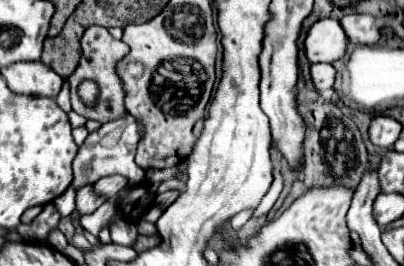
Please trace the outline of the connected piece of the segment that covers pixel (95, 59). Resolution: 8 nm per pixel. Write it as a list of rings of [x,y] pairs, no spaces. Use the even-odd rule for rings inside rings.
[[[99,25],[87,27],[87,31],[83,33],[83,39],[81,39],[81,47],[83,47],[83,55],[81,55],[79,67],[67,79],[69,81],[69,95],[71,95],[71,91],[75,91],[75,87],[83,79],[93,79],[99,85],[101,95],[99,95],[99,103],[93,109],[91,107],[83,107],[79,103],[77,95],[71,97],[73,111],[79,113],[79,115],[83,115],[85,119],[95,119],[95,121],[101,121],[101,123],[107,123],[107,121],[113,121],[113,119],[121,119],[125,115],[125,107],[123,107],[123,95],[125,95],[125,91],[123,91],[123,81],[117,75],[117,63],[129,53],[129,47],[123,41],[113,39],[111,33],[105,27],[99,27]]]

